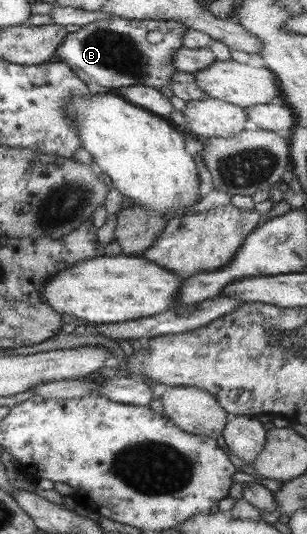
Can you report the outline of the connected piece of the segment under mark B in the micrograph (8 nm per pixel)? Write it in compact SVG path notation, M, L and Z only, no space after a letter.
M113 16L68 33L56 54L87 86L112 90L142 85L164 92L178 71L174 52L182 47L188 29L178 20L129 20Z

